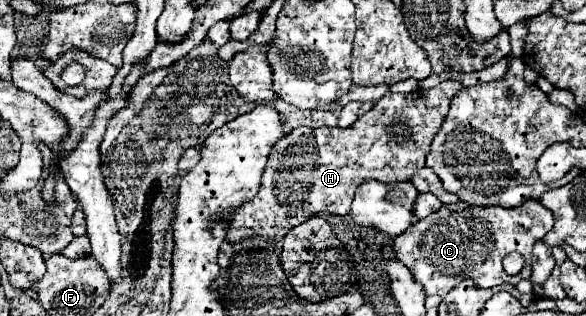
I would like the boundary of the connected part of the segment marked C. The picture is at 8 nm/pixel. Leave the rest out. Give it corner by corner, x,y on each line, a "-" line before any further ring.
530,199
511,209
473,207
459,201
455,205
443,205
439,211
397,235
393,249
395,257
415,273
415,281
421,281
427,295
445,297
463,279
473,279
479,287
495,287
501,283
517,285
521,279
531,277
531,267
523,267
515,277
505,275
501,267
503,257
517,251
529,259
535,241
551,231
553,221
553,213
538,200

